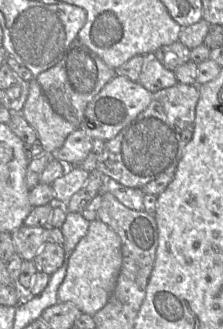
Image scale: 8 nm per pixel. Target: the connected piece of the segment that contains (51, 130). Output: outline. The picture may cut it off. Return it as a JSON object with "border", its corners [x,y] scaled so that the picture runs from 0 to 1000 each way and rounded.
{"border":[[[161,237],[130,252],[130,286],[99,350],[161,398],[202,465],[274,450],[296,419],[345,392],[238,334]]]}

